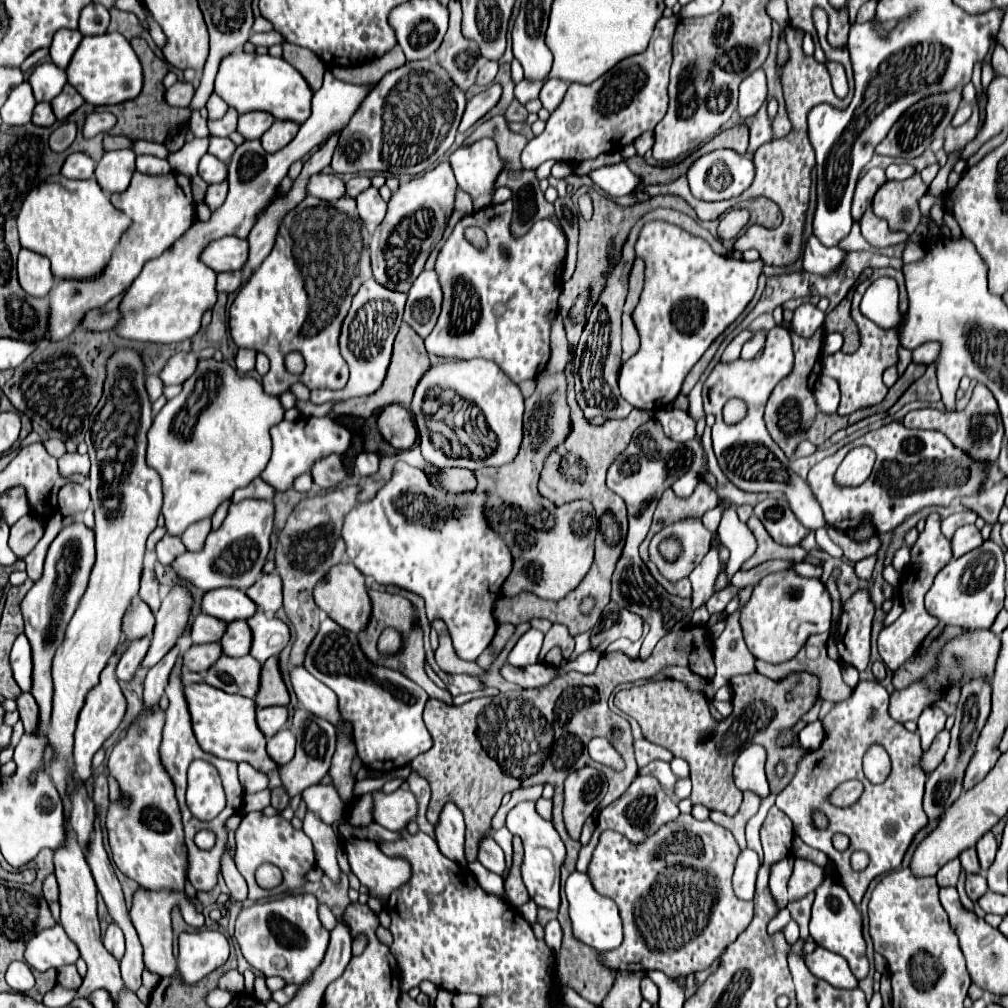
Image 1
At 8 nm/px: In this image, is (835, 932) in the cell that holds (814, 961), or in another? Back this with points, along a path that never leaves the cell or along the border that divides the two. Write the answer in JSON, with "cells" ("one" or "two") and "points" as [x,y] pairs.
{"cells":"two","points":[[817,945],[828,949],[831,953],[837,953],[837,955],[844,957],[845,961],[849,964],[849,969],[851,969],[853,975],[858,980]]}

